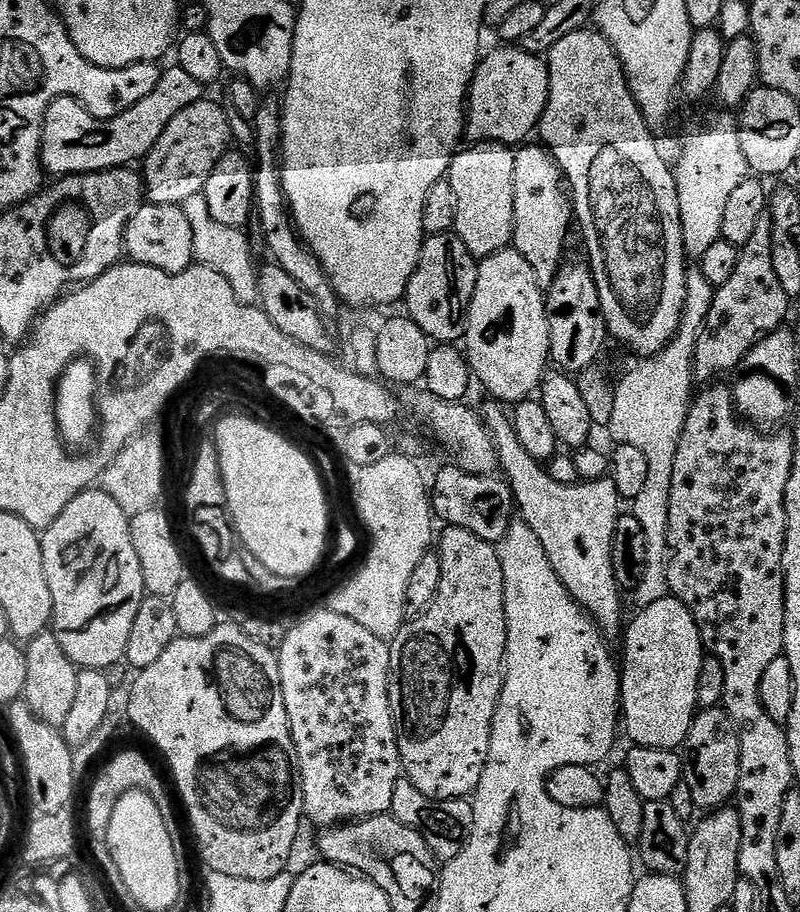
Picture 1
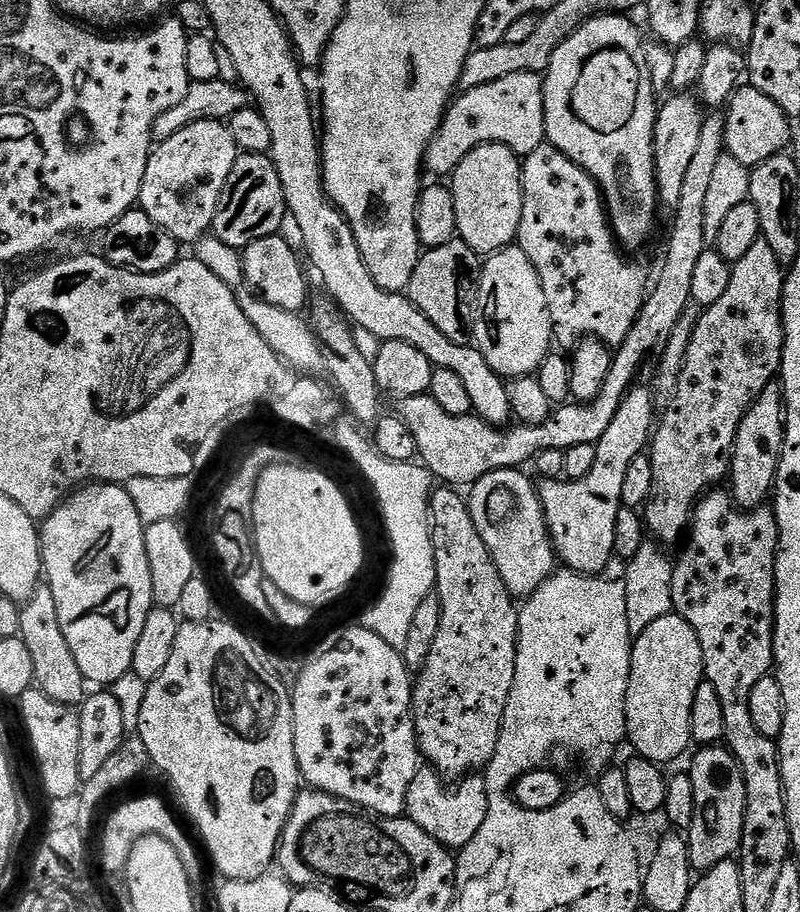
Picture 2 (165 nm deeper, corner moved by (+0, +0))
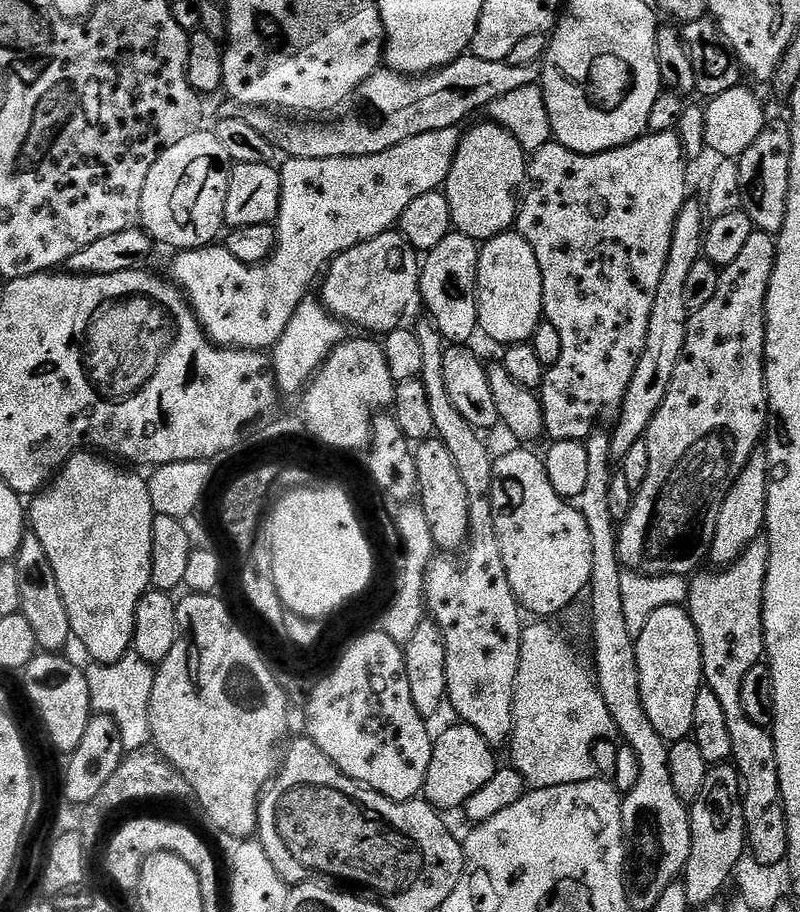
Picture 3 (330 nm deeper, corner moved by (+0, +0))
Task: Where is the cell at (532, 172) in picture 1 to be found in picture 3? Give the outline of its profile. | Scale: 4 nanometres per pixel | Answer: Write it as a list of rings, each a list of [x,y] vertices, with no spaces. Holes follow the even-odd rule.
[[[675,131],[671,132],[648,132],[645,135],[639,136],[637,140],[633,140],[631,144],[624,144],[620,148],[616,148],[613,152],[599,152],[593,156],[583,156],[577,152],[571,152],[566,146],[549,142],[546,146],[542,146],[537,152],[531,153],[530,163],[526,168],[527,188],[522,196],[522,203],[518,208],[518,231],[521,236],[526,238],[526,242],[530,242],[530,250],[534,250],[534,258],[538,258],[538,266],[542,274],[542,294],[544,295],[544,314],[543,319],[554,326],[554,330],[558,330],[558,339],[562,342],[562,354],[558,358],[558,362],[554,362],[552,368],[545,371],[540,386],[538,389],[538,399],[540,402],[540,410],[544,415],[544,430],[549,441],[573,440],[573,441],[587,441],[588,437],[593,432],[597,431],[599,422],[603,416],[609,418],[617,415],[620,403],[626,398],[626,390],[630,386],[630,378],[634,378],[634,370],[638,370],[638,358],[642,358],[642,350],[646,346],[646,330],[650,326],[650,310],[654,307],[654,294],[658,294],[658,282],[662,282],[662,270],[666,270],[666,258],[670,254],[670,238],[674,234],[674,222],[678,218],[678,214],[682,210],[685,200],[689,199],[690,192],[688,192],[688,176],[684,173],[686,161],[684,159],[684,151],[680,146],[680,140],[676,137]]]

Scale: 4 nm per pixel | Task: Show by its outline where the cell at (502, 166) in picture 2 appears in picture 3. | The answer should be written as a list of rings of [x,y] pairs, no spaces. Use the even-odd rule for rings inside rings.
[[[485,122],[465,131],[446,185],[453,229],[477,242],[492,240],[509,231],[518,220],[518,193],[525,180],[525,150],[505,128]]]

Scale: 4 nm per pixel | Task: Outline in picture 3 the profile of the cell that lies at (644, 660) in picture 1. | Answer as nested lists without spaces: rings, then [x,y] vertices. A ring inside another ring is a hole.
[[[661,603],[641,626],[635,642],[642,706],[650,726],[666,742],[689,739],[694,722],[694,702],[698,702],[704,684],[704,663],[700,639],[687,607]]]

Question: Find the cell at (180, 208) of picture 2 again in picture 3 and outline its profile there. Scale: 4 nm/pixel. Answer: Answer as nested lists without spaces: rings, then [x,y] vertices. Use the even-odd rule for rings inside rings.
[[[197,130],[191,132],[186,138],[182,138],[182,142],[178,142],[174,146],[165,148],[164,153],[154,162],[154,166],[150,166],[150,174],[146,174],[146,186],[142,186],[142,202],[140,203],[139,227],[152,237],[157,245],[165,244],[168,248],[176,248],[175,250],[195,250],[198,248],[206,248],[217,243],[216,235],[220,231],[225,231],[224,223],[224,207],[226,206],[226,194],[228,193],[228,178],[230,175],[230,161],[224,147],[218,143],[215,131]]]

